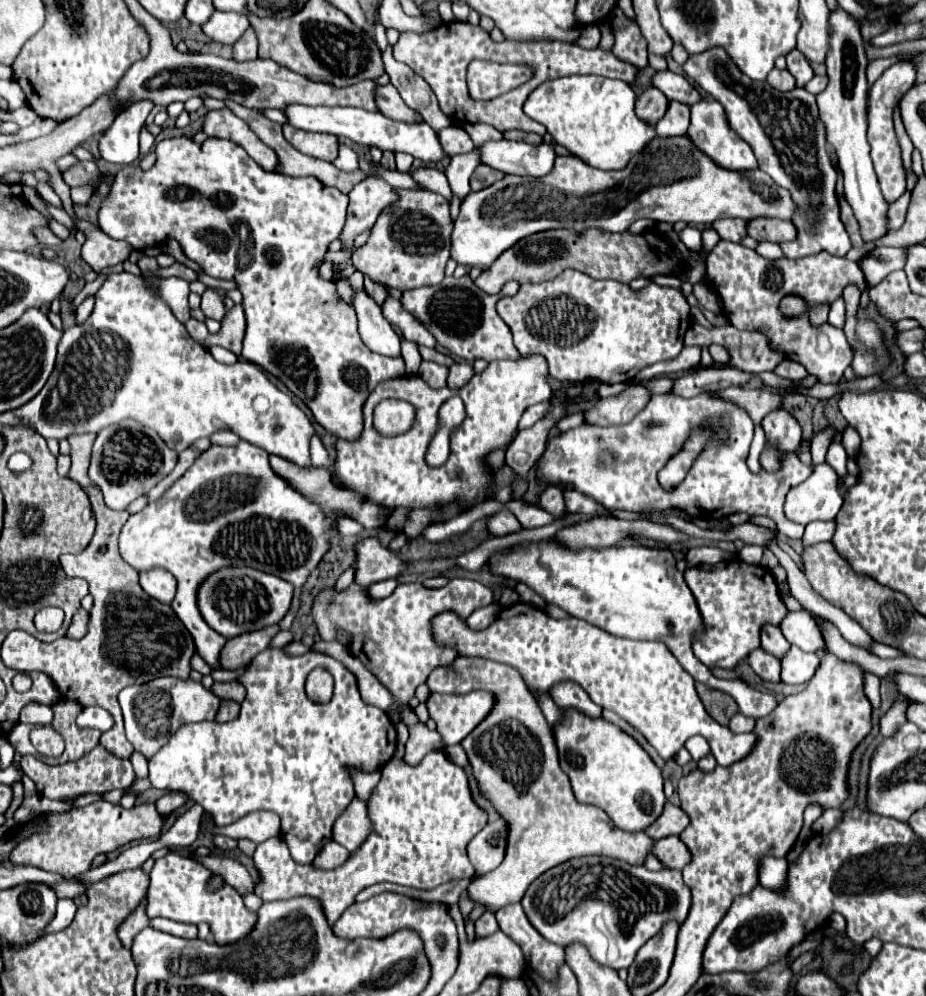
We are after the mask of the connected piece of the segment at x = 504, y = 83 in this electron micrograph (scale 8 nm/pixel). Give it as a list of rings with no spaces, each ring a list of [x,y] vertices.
[[[474,60],[468,66],[468,88],[470,96],[476,100],[496,98],[532,76],[532,70],[524,64],[496,64]]]

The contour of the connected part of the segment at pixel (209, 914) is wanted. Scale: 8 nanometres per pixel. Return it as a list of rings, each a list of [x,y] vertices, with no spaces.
[[[170,852],[168,856],[156,860],[150,872],[150,888],[148,888],[148,902],[146,902],[148,918],[162,916],[162,918],[170,918],[186,924],[206,922],[218,946],[226,946],[246,938],[254,930],[258,914],[250,912],[244,906],[238,890],[226,882],[220,886],[218,892],[210,892],[208,888],[210,878],[212,878],[212,872],[208,868],[176,852]]]

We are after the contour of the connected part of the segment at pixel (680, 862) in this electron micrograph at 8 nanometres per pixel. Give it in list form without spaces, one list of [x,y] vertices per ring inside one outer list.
[[[678,836],[658,840],[652,852],[664,862],[666,868],[672,868],[672,870],[684,870],[684,866],[690,860],[690,850],[686,850],[684,842],[680,842]]]

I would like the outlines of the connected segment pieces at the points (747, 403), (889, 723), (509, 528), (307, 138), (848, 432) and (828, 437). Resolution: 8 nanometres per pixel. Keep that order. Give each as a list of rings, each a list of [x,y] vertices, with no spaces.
[[[720,388],[712,391],[718,394],[720,398],[730,398],[730,402],[736,402],[738,406],[742,406],[754,424],[760,424],[760,420],[770,412],[782,406],[784,396],[772,390],[748,390],[748,388]]]
[[[900,698],[894,702],[894,706],[880,718],[880,734],[884,738],[888,738],[888,734],[896,734],[896,730],[908,722],[906,718],[906,710],[908,710],[908,698]]]
[[[502,510],[502,512],[498,512],[498,514],[492,516],[488,528],[490,528],[490,532],[494,536],[506,536],[506,534],[512,534],[512,532],[522,530],[522,524],[518,522],[518,518],[512,512]]]
[[[284,124],[284,138],[302,154],[332,162],[338,156],[338,136],[334,134],[318,134],[318,132],[306,132],[298,130],[290,124]]]
[[[848,426],[848,428],[842,432],[842,446],[844,446],[846,452],[852,454],[852,456],[858,452],[858,448],[860,448],[860,436],[858,436],[858,432],[856,432],[852,426]]]
[[[828,426],[828,428],[820,430],[820,432],[812,438],[812,462],[814,462],[814,464],[824,462],[824,458],[826,458],[826,450],[828,450],[830,442],[834,440],[836,432],[838,432],[838,430],[836,430],[834,426]]]

